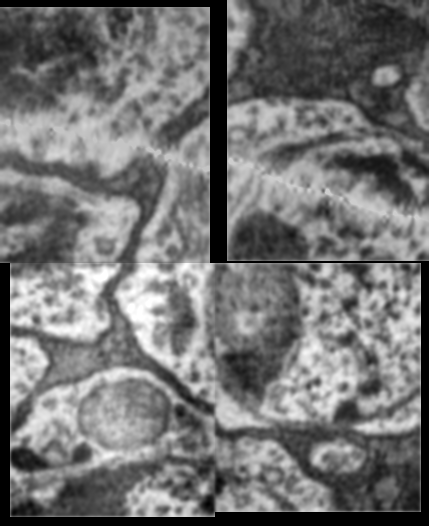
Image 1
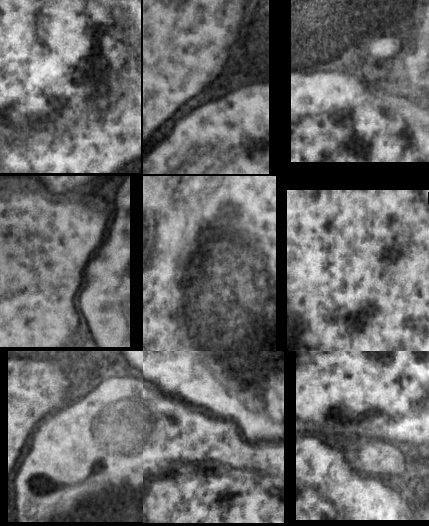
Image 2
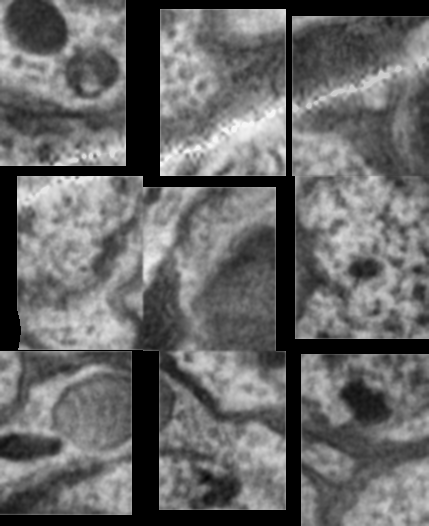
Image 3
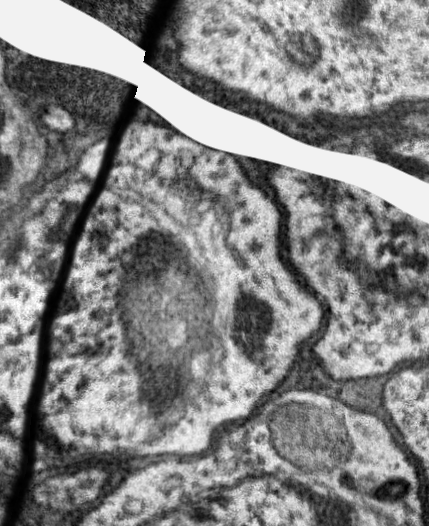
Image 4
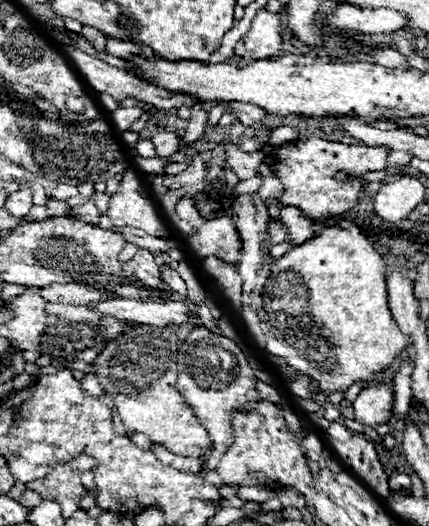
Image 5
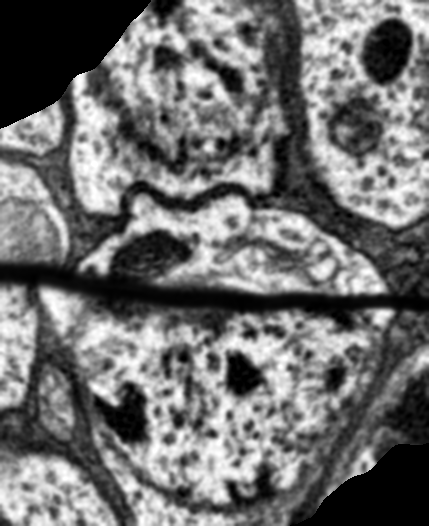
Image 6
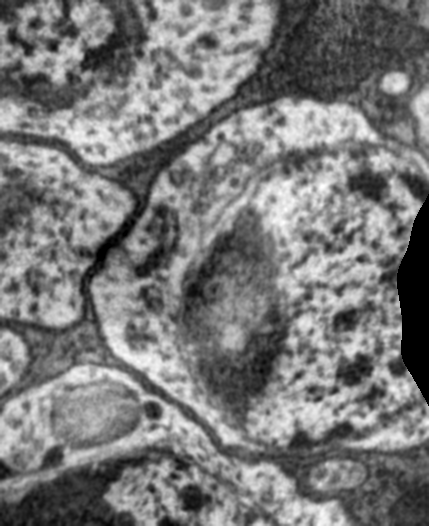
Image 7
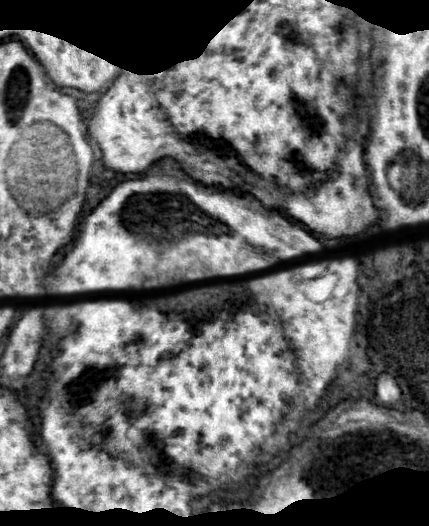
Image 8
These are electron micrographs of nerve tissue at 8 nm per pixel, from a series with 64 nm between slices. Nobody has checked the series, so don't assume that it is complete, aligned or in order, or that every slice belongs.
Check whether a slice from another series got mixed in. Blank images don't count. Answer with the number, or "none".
5

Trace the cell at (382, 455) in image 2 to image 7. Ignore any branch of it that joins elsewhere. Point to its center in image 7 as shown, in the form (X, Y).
(330, 474)

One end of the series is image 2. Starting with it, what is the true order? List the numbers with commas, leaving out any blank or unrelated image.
2, 7, 1, 4, 6, 3, 8

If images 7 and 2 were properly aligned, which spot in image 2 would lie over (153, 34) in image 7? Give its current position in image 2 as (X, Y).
(135, 39)

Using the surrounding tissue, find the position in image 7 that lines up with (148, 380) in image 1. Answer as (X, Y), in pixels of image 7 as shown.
(121, 380)

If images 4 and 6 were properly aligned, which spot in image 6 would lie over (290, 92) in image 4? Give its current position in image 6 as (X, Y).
(315, 157)

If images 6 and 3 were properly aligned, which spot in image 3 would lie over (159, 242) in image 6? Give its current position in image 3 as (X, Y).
(143, 309)

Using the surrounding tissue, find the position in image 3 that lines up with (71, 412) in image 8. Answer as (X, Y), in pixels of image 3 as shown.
(387, 412)

